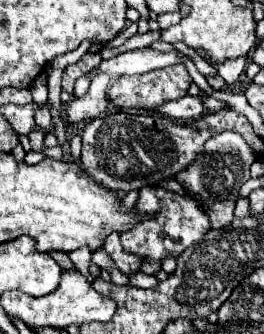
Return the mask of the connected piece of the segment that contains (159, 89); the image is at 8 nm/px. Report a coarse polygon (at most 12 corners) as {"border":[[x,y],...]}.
{"border":[[184,65],[118,77],[116,107],[154,109],[188,95]]}

